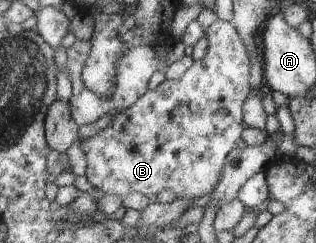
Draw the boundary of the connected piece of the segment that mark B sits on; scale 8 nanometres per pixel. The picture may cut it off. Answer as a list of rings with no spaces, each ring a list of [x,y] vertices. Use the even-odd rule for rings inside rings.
[[[217,19],[210,27],[205,29],[205,33],[209,41],[208,53],[201,60],[195,60],[183,73],[182,77],[175,80],[164,80],[153,90],[148,90],[132,107],[116,114],[110,126],[105,127],[96,135],[91,138],[86,138],[80,143],[80,148],[85,153],[87,159],[85,175],[92,187],[101,189],[106,194],[112,194],[113,196],[142,193],[146,197],[158,195],[158,193],[162,193],[164,189],[171,189],[177,198],[188,198],[189,200],[198,199],[199,197],[204,197],[204,195],[211,195],[216,189],[216,186],[223,178],[227,157],[237,148],[236,145],[238,145],[240,138],[242,139],[246,129],[243,111],[244,103],[253,91],[253,84],[251,83],[252,62],[249,48],[240,33],[238,33],[237,27],[233,22]]]

